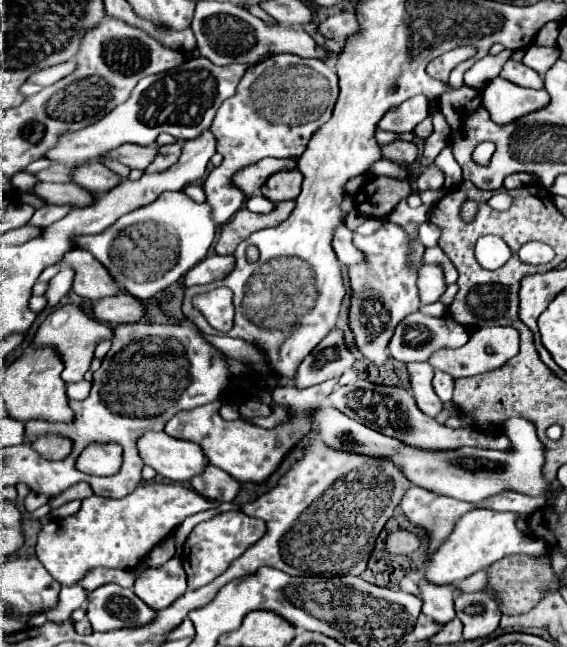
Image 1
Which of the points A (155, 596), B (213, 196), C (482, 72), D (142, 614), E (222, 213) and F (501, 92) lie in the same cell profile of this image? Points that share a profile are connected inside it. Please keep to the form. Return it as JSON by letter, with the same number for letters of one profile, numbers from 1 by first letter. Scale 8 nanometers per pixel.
{"A":1,"B":2,"C":3,"D":4,"E":2,"F":5}

